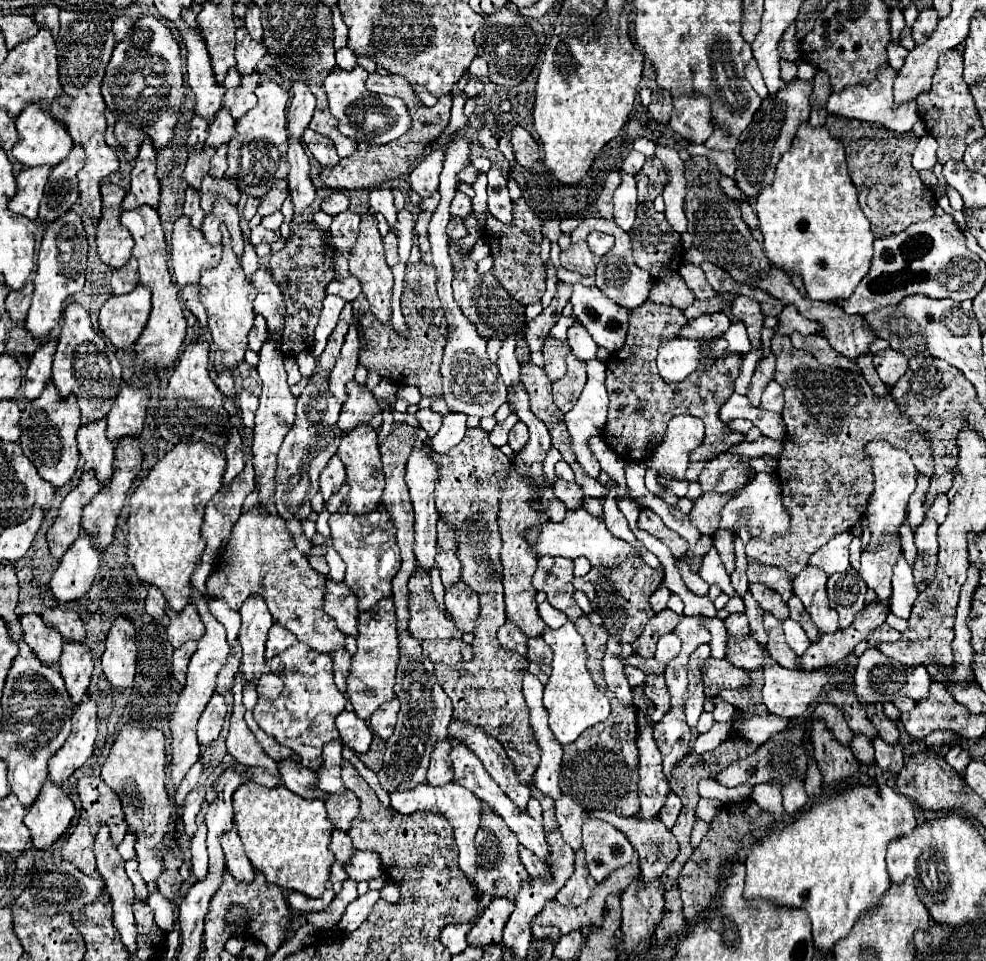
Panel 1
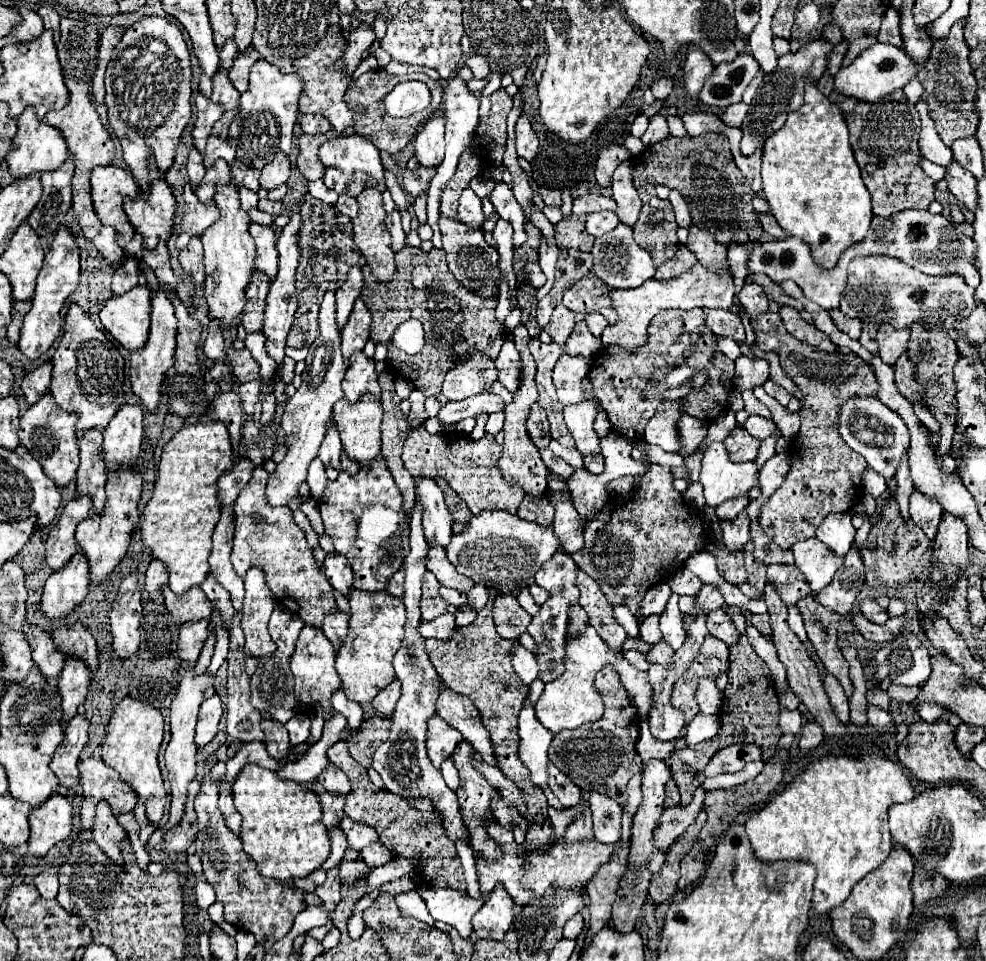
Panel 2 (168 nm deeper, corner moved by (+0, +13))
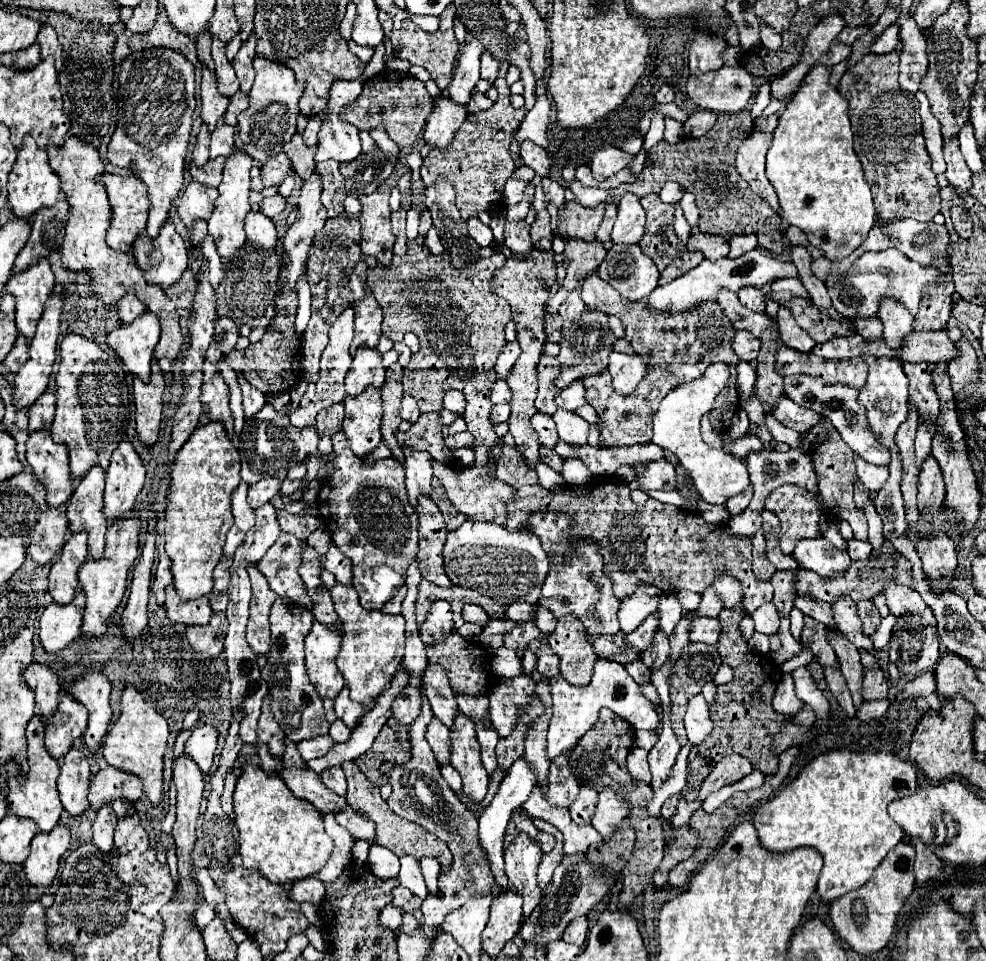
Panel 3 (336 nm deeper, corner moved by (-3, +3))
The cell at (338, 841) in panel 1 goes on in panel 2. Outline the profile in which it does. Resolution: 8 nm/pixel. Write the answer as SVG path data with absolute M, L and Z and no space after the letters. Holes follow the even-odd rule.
M317 780L307 782L305 788L307 788L307 790L313 790L313 792L319 796L319 802L321 802L321 806L323 806L323 824L325 824L327 828L339 824L339 820L343 818L345 798L343 798L343 796L329 794Z

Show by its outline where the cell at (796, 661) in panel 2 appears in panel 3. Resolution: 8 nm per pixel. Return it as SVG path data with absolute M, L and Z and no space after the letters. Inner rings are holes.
M776 572L772 576L772 586L774 586L774 598L772 598L772 604L776 606L778 614L782 618L788 618L790 616L790 610L794 606L794 572Z

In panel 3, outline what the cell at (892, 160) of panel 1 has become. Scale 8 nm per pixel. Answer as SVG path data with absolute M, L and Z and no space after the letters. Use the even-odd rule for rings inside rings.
M900 46L890 52L890 54L868 54L864 56L854 68L846 70L838 84L838 92L848 100L848 116L852 122L852 132L854 132L854 150L862 162L864 168L864 178L868 186L872 188L874 204L876 204L876 214L882 220L902 220L902 218L914 218L920 222L930 222L934 214L940 212L940 196L938 196L938 182L936 174L930 168L930 156L924 146L924 136L922 136L922 122L918 114L918 100L914 94L908 94L900 90L898 86L898 56L900 56Z

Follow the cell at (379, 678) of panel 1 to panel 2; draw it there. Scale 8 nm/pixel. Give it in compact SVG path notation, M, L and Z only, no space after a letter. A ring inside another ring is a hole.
M355 588L349 590L347 600L351 606L349 632L337 650L335 670L343 680L343 692L347 698L359 704L367 704L377 696L379 690L395 680L391 660L403 640L405 606L401 598L389 596L387 592L361 592Z

